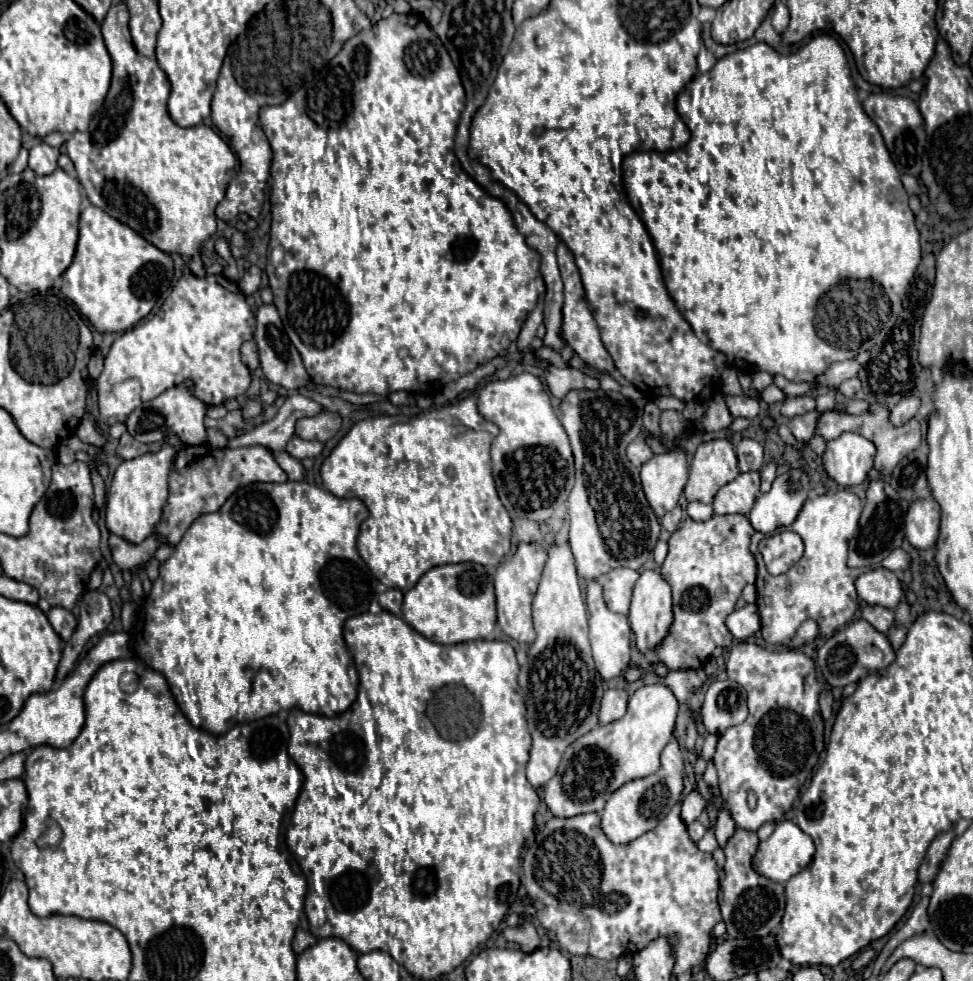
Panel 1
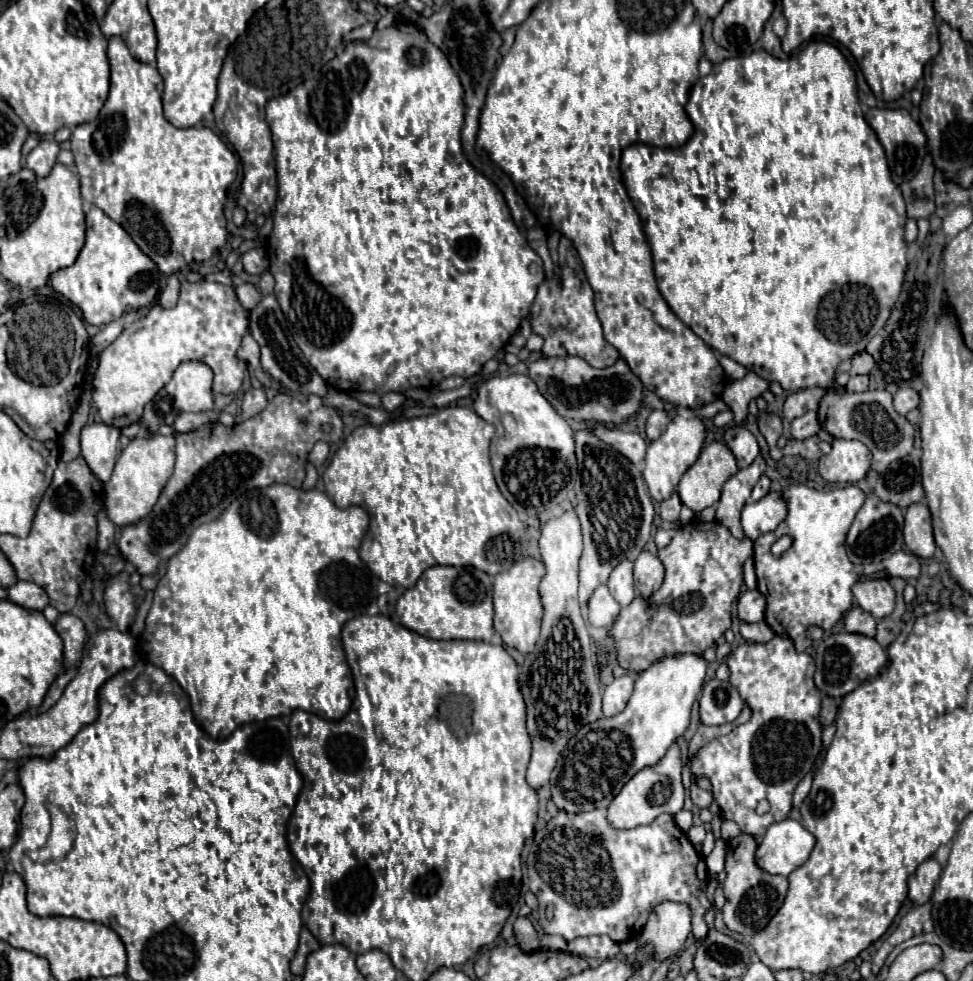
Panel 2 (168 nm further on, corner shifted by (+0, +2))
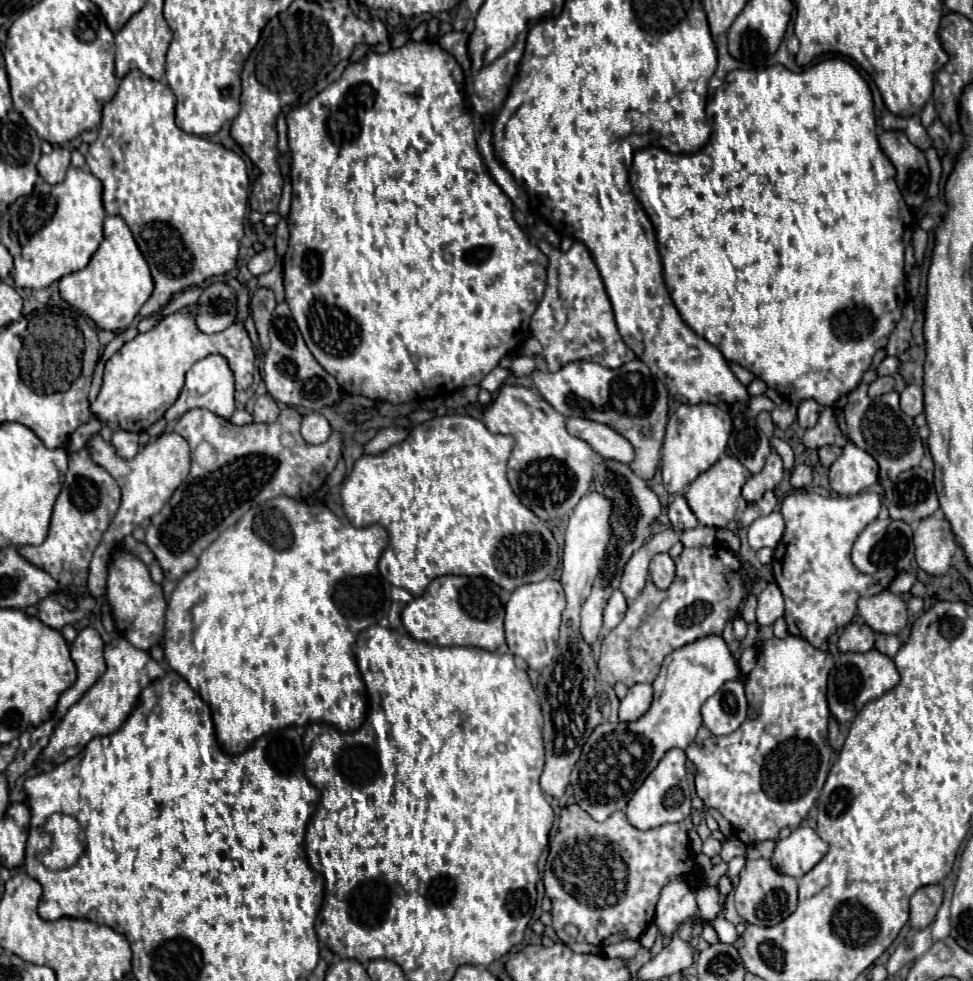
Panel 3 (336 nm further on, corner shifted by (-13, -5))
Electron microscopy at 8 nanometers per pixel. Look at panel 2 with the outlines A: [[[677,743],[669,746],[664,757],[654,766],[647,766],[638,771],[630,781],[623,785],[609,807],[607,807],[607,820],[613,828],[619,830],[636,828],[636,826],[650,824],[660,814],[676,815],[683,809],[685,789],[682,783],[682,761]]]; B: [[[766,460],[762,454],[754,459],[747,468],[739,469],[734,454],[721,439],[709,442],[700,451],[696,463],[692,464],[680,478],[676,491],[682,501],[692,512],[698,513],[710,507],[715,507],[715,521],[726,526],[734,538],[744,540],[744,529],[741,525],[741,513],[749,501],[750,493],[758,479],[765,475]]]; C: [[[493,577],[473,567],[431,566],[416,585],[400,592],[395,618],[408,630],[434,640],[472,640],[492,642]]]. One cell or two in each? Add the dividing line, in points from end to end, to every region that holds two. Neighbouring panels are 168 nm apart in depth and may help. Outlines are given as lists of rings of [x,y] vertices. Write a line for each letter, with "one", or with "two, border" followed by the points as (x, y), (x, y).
A: one
B: two, border (739, 469), (723, 484), (719, 500), (715, 506)
C: one

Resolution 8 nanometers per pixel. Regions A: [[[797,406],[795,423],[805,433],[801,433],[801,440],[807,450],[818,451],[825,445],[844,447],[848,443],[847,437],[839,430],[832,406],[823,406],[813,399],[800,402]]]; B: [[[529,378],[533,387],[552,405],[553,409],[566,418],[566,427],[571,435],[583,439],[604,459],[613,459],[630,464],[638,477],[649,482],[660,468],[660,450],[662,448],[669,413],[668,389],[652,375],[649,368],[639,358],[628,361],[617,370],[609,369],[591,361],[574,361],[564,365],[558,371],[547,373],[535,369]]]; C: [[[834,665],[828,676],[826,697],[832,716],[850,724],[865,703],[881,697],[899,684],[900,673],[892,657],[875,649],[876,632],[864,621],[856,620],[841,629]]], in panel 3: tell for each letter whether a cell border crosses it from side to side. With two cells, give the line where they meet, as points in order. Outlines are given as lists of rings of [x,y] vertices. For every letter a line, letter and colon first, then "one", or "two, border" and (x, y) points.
A: two, border (825, 406), (819, 413), (816, 422), (803, 431)
B: two, border (566, 418), (576, 416), (596, 420), (614, 428), (635, 450), (635, 458), (630, 464)
C: two, border (873, 648), (863, 652), (837, 651)

